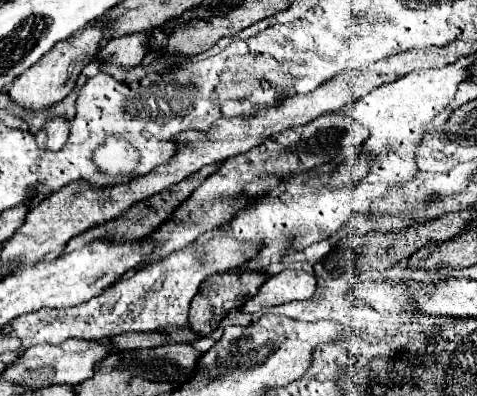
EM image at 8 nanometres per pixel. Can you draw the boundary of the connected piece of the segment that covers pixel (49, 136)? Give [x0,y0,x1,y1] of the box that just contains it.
[36,118,68,150]

